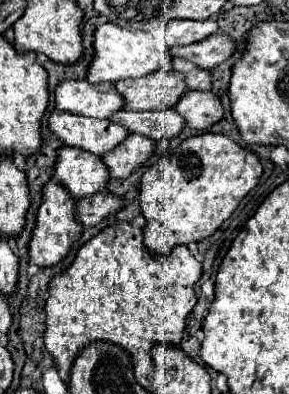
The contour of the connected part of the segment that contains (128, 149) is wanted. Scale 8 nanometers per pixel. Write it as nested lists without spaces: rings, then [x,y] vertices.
[[[132,133],[122,141],[118,149],[102,155],[102,161],[108,163],[110,177],[126,179],[130,177],[132,171],[142,167],[152,155],[154,155],[154,141],[144,135]]]

